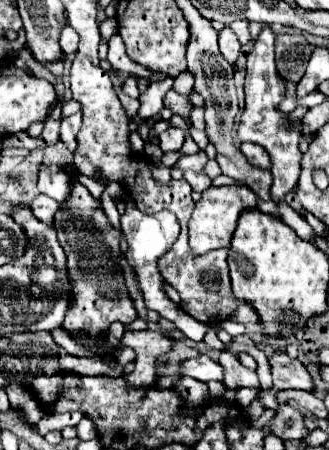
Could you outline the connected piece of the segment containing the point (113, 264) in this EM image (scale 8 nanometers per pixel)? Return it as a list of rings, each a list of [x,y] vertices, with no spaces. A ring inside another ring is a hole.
[[[76,174],[72,176],[72,180],[74,180],[74,196],[70,196],[70,204],[60,206],[60,212],[54,218],[54,228],[58,232],[58,240],[68,258],[68,274],[70,274],[72,292],[74,292],[74,308],[66,314],[64,328],[70,334],[84,330],[90,336],[100,336],[100,334],[106,336],[108,326],[112,322],[120,320],[122,324],[128,324],[136,318],[132,298],[128,296],[128,292],[124,288],[124,278],[122,278],[122,272],[118,266],[120,230],[114,230],[108,224],[106,214],[102,212],[102,206],[76,180]]]

